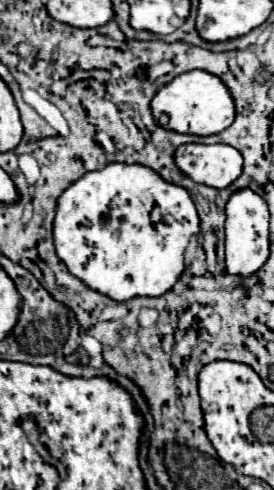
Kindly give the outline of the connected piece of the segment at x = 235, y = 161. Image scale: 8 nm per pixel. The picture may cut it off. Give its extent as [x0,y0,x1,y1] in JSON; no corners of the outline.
[175,143,243,189]

